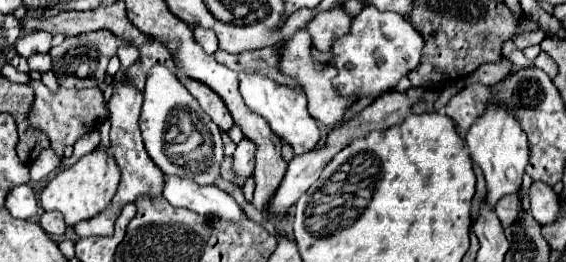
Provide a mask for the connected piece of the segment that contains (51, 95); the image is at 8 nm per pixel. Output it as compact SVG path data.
M31 79L27 85L35 91L35 101L27 115L29 125L49 137L51 149L59 157L63 157L63 149L67 145L75 145L75 141L79 141L83 135L95 131L105 119L109 119L109 107L107 107L107 101L99 87L79 89L79 91L59 87L59 91L49 91L49 87L37 79Z

